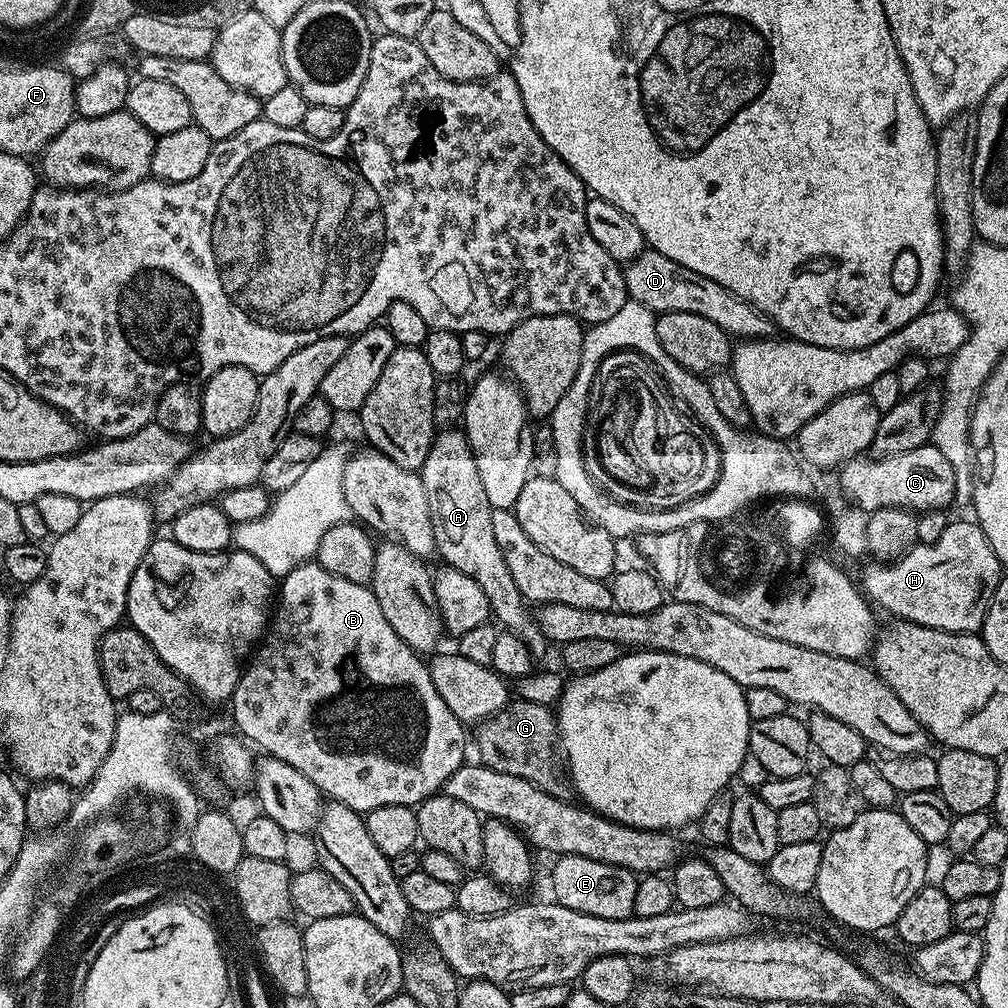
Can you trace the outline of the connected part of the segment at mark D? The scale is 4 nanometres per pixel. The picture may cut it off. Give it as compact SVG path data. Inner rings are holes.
M645 250L633 260L629 260L624 268L624 281L629 297L642 302L642 306L657 314L662 312L698 314L698 318L714 322L714 326L728 333L729 337L739 338L741 341L763 340L773 335L772 321L755 306L747 304L742 298L726 290L726 286L718 286L718 282L713 282L702 274L694 274L694 270L686 270L686 266L666 258L660 252Z

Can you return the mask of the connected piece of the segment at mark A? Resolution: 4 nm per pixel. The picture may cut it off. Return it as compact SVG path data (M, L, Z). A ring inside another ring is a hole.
M452 426L437 431L430 454L426 454L426 462L420 467L419 474L422 486L426 486L426 502L430 502L439 559L444 559L447 567L462 570L466 578L474 578L474 582L478 582L478 586L482 586L486 593L488 610L495 623L522 638L533 657L540 658L546 647L544 635L514 578L510 578L510 570L506 570L506 558L502 558L502 550L498 550L494 525L490 522L492 507L486 498L482 478L478 478L478 462L474 462L470 442L463 431Z

